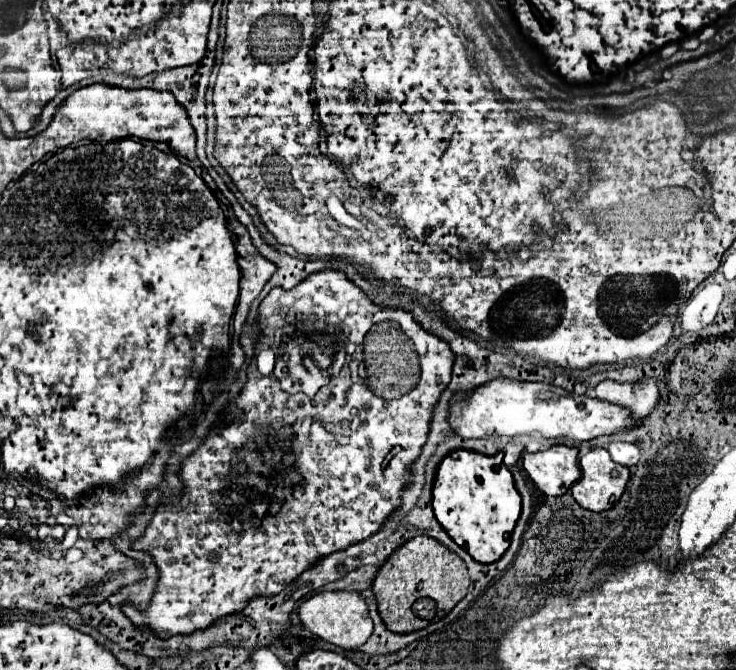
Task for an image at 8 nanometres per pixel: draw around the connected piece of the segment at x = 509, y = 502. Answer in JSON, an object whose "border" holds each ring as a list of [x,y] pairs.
{"border":[[[452,450],[436,468],[432,484],[432,508],[452,540],[486,564],[498,560],[510,546],[514,524],[520,516],[522,500],[502,456],[486,456],[472,450]]]}

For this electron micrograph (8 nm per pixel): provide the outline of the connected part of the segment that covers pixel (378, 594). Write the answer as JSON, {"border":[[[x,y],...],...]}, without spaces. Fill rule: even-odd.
{"border":[[[414,536],[398,546],[372,580],[372,594],[388,630],[408,634],[444,618],[468,592],[464,560],[430,536]]]}

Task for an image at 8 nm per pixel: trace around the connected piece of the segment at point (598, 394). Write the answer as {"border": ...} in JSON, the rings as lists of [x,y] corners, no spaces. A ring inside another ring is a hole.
{"border":[[[652,378],[642,382],[630,382],[630,384],[604,380],[594,388],[594,398],[626,408],[630,416],[638,420],[650,414],[650,410],[658,402],[658,386],[656,380]]]}

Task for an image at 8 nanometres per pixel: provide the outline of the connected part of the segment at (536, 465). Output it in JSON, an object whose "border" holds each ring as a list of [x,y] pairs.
{"border":[[[552,446],[550,450],[526,454],[524,470],[546,496],[562,496],[580,476],[578,450]]]}

